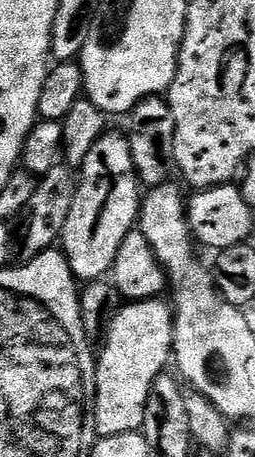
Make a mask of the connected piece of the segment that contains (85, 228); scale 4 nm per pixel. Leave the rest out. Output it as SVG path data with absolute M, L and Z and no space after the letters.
M106 132L102 138L95 140L91 152L87 152L85 159L79 164L79 185L75 192L75 204L71 204L71 216L67 216L67 224L59 230L59 246L65 259L69 261L74 278L88 284L104 279L112 271L115 256L123 240L137 226L142 197L143 190L139 185L137 170L133 166L128 137L124 133Z

